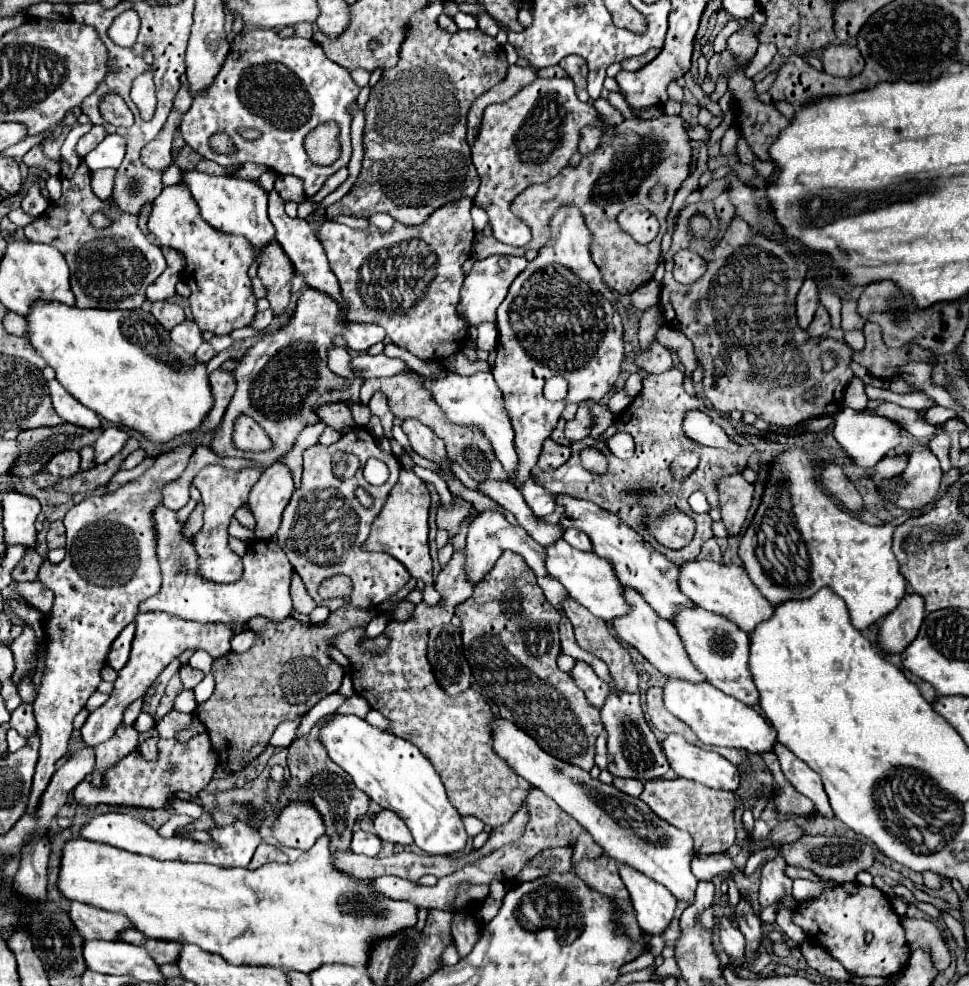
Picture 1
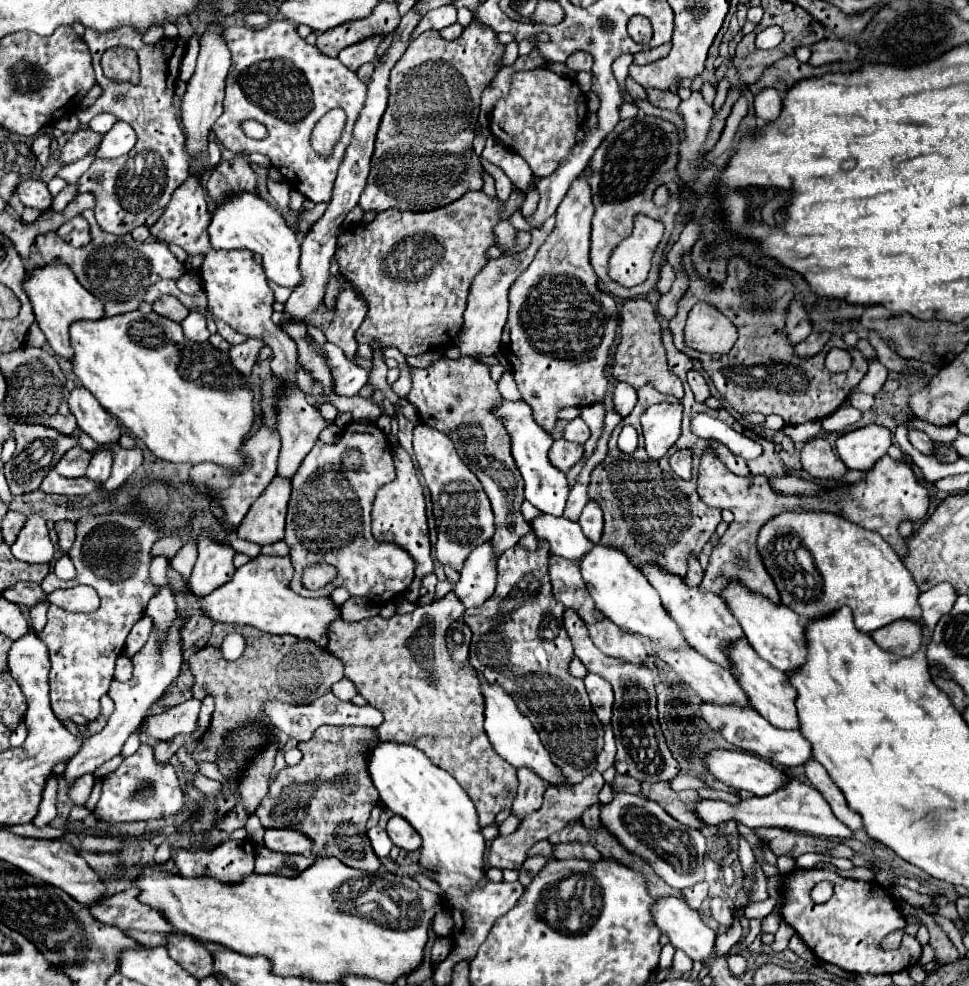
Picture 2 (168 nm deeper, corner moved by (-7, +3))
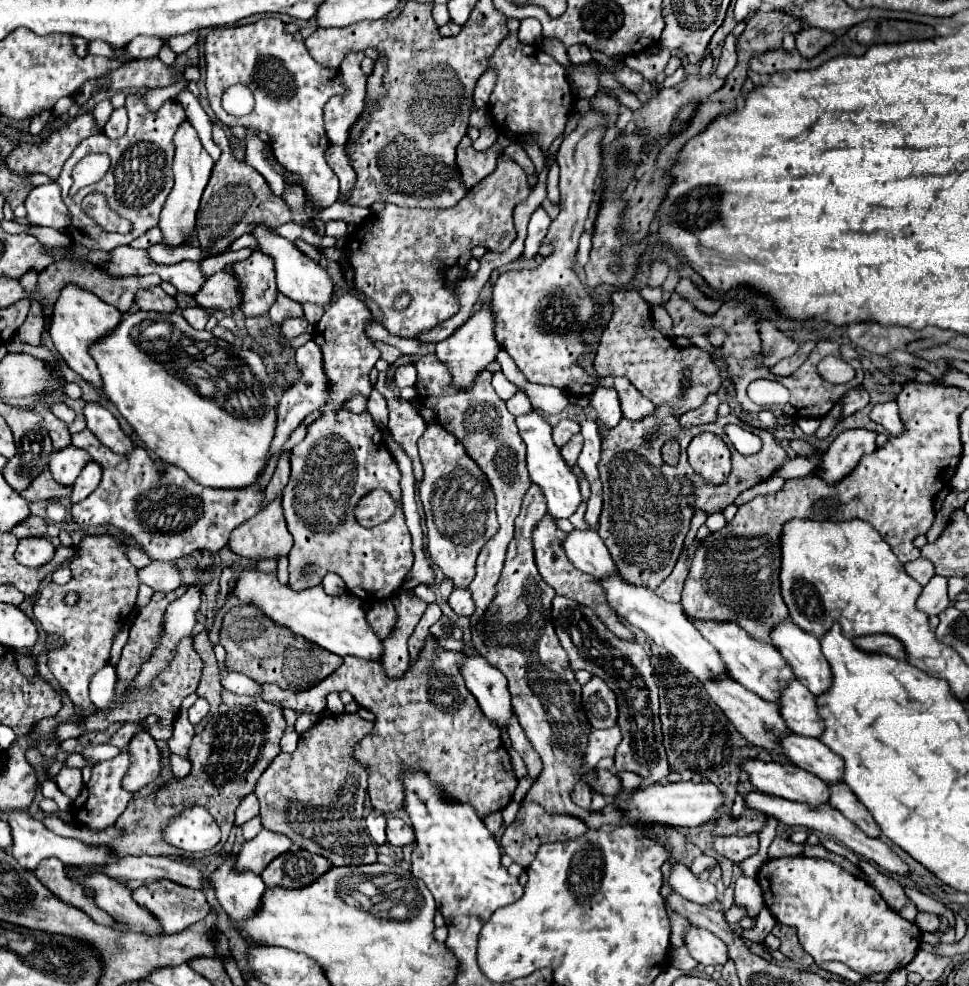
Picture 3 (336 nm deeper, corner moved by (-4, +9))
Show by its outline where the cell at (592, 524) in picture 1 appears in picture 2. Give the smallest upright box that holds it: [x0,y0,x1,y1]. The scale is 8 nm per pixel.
[640,563,744,669]

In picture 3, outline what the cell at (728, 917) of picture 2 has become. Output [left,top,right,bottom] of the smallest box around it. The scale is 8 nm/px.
[669,863,717,905]

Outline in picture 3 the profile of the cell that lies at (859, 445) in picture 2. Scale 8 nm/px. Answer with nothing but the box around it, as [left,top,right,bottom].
[815,429,877,485]

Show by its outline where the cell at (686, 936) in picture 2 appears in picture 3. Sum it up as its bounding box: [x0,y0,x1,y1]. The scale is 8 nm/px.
[685,925,729,965]

